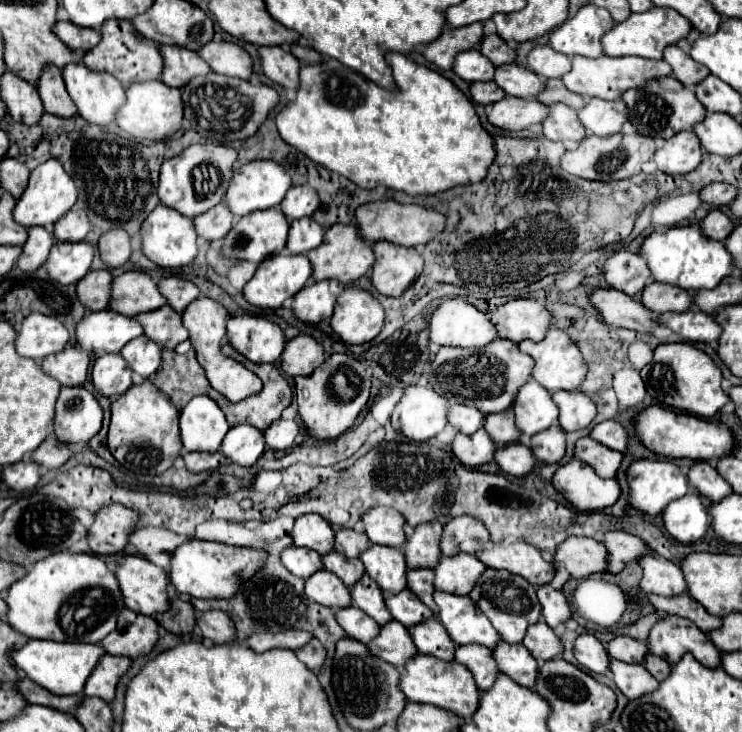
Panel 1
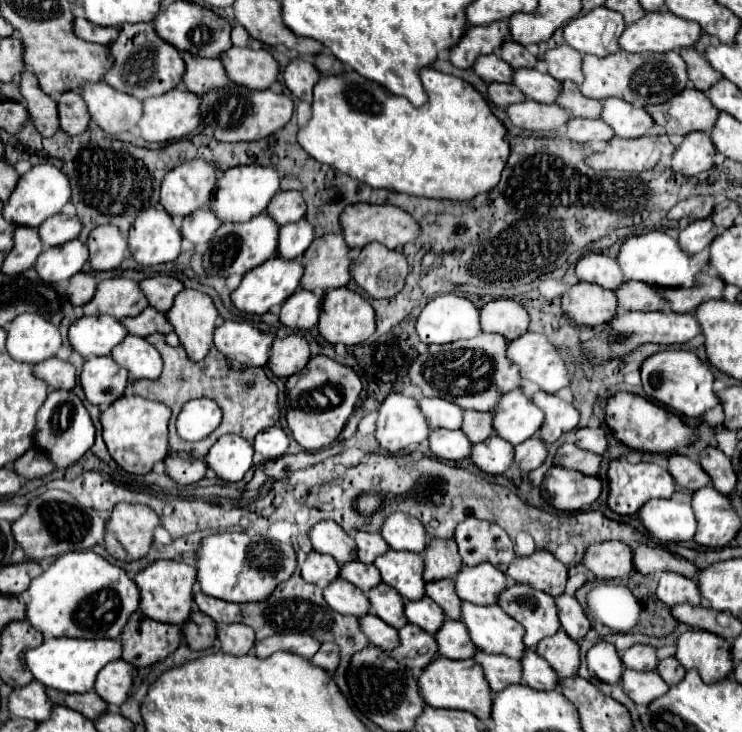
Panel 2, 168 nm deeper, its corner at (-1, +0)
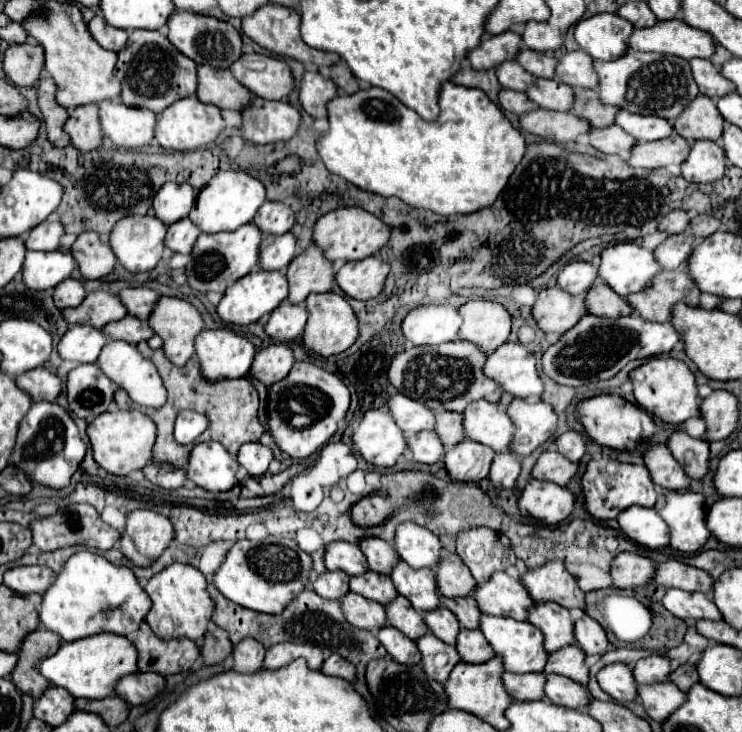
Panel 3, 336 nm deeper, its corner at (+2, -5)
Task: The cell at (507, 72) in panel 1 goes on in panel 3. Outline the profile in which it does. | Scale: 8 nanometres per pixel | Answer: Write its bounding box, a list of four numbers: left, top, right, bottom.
[529,79,575,111]

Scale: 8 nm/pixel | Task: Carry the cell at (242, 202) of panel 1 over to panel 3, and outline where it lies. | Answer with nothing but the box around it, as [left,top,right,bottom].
[189,171,265,233]

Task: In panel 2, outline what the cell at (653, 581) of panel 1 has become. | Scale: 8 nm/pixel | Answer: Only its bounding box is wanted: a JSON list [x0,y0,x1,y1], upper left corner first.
[656,572,702,606]

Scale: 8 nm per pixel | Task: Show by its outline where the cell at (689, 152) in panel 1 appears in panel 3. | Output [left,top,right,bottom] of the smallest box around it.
[681,141,725,183]

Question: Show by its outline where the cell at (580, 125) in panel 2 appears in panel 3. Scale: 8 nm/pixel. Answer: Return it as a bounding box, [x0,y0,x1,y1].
[589,125,635,155]

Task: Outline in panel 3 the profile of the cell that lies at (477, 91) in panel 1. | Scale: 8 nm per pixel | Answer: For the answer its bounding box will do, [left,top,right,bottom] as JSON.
[499,89,539,115]

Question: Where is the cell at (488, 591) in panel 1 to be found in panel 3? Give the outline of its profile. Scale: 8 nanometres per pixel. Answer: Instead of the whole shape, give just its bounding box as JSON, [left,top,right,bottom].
[529,603,573,653]

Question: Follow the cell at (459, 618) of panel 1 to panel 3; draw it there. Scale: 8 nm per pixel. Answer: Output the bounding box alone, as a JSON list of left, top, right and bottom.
[481,615,549,673]

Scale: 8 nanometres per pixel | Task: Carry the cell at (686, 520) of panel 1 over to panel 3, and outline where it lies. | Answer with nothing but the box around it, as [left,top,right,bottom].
[617,507,669,549]

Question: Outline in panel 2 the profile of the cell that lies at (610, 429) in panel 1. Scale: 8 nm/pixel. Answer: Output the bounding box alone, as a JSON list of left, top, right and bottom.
[574,426,608,454]

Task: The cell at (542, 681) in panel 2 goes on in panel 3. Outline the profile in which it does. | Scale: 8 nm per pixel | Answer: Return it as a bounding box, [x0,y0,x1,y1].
[545,675,593,709]

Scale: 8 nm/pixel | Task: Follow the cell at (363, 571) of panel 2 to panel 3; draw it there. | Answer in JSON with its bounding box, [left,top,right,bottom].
[351,571,399,605]

